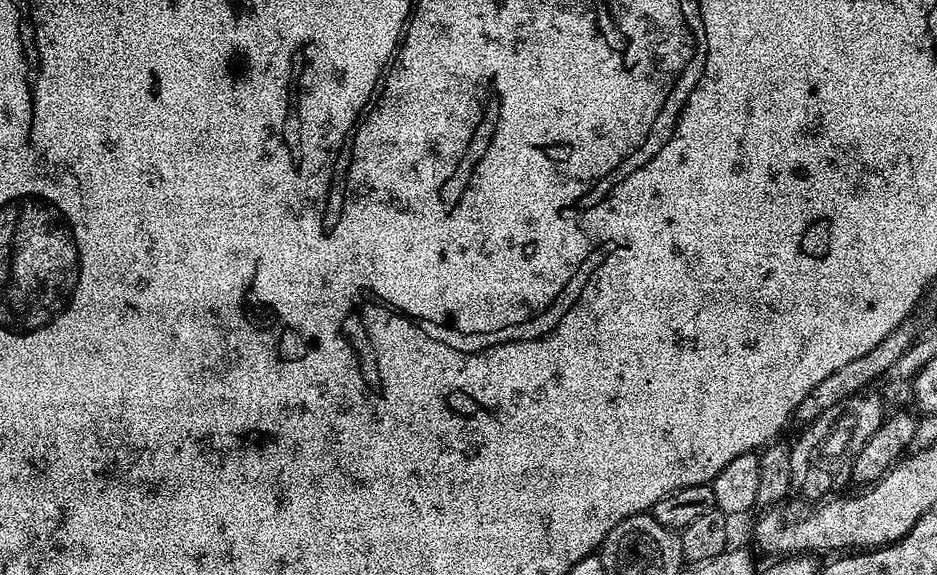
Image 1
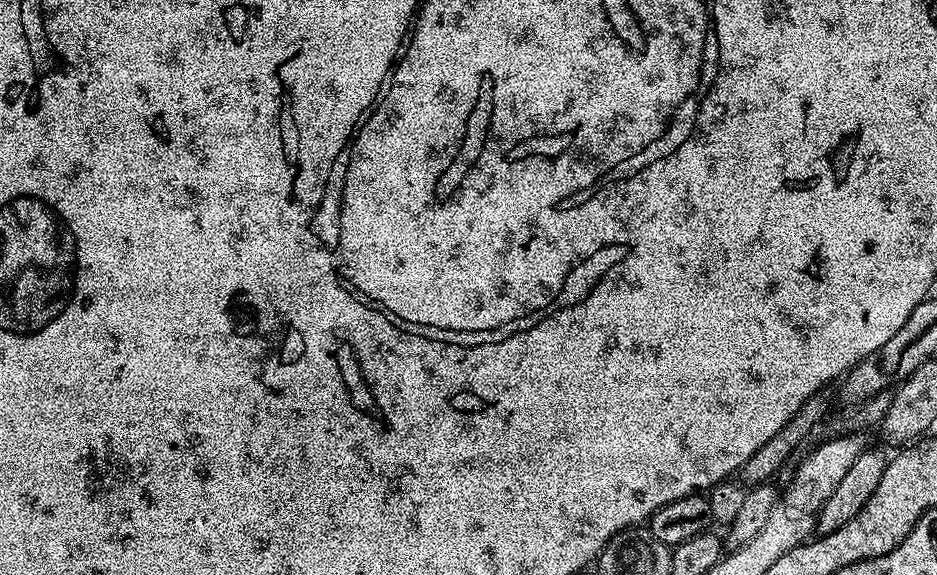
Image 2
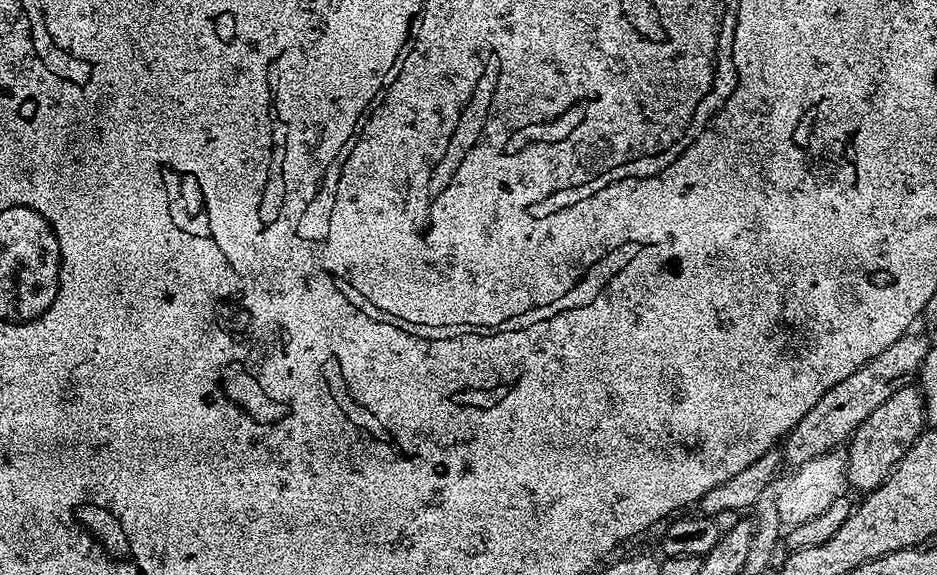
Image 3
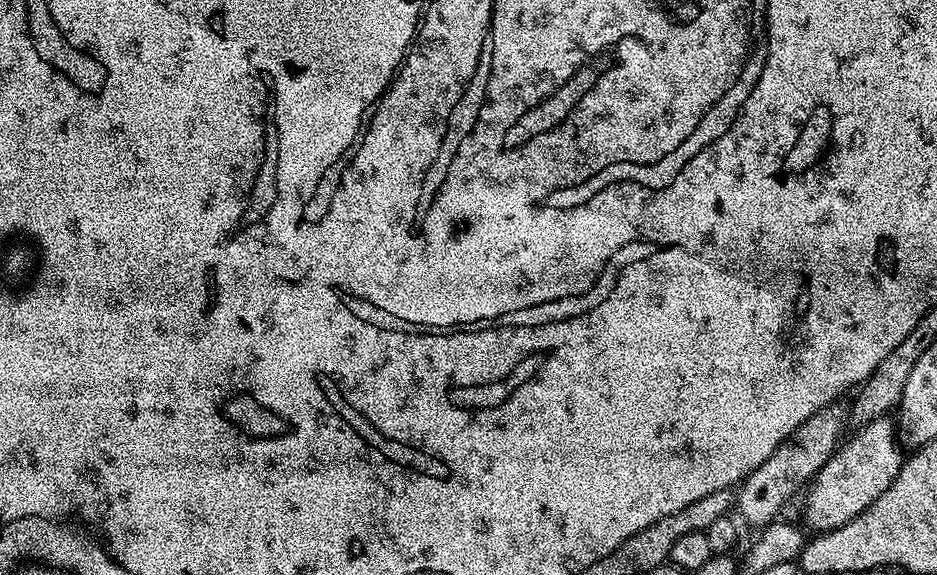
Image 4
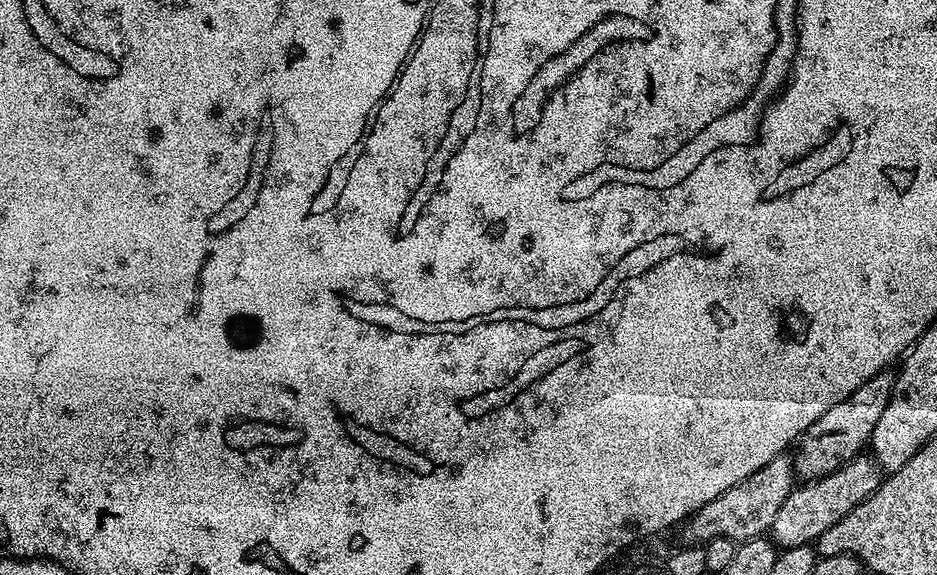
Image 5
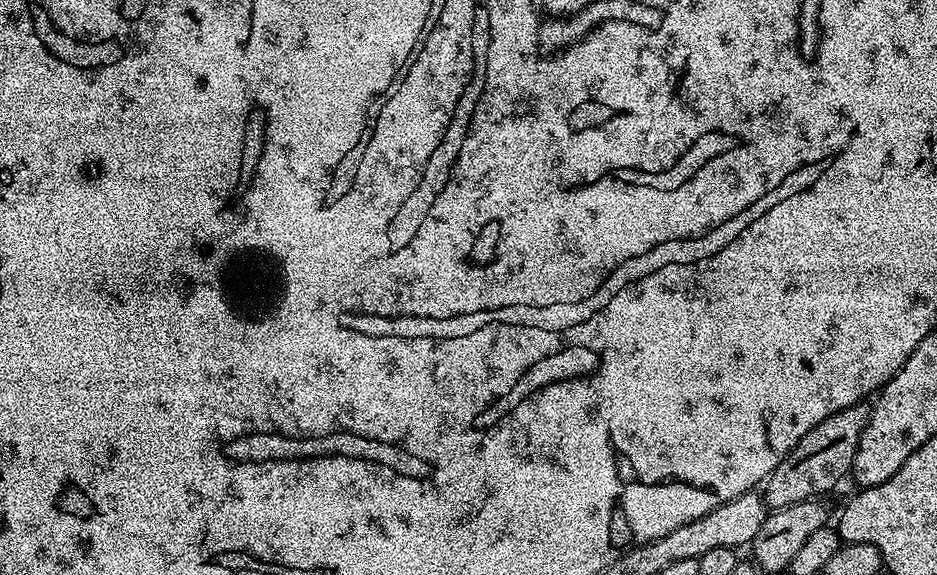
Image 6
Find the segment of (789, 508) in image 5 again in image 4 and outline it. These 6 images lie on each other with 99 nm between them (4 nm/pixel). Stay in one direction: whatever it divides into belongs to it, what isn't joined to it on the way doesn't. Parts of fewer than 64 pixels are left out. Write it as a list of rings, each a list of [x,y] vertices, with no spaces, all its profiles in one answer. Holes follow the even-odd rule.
[[[891,415],[859,425],[855,431],[852,437],[849,435],[841,443],[807,485],[803,523],[809,529],[812,527],[813,533],[829,532],[862,514],[862,510],[866,510],[866,506],[870,506],[870,502],[879,498],[882,490],[887,490],[890,482],[898,478],[898,470],[905,462],[905,453],[900,453],[902,440],[898,435],[898,424]]]

